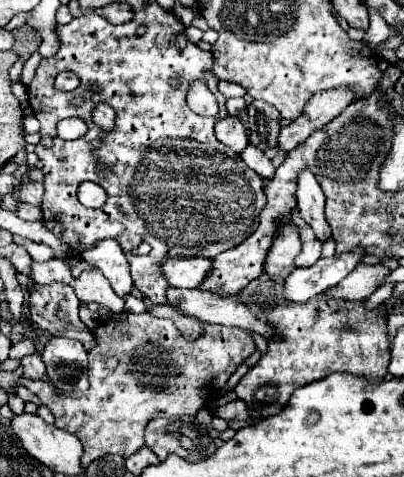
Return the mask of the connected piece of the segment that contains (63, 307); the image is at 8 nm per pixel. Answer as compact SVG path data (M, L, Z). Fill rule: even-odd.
M51 282L47 286L33 286L29 296L31 320L51 332L53 336L67 336L83 342L87 350L93 348L93 336L89 328L79 320L79 300L75 290L63 282Z

